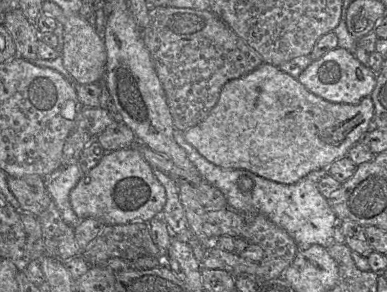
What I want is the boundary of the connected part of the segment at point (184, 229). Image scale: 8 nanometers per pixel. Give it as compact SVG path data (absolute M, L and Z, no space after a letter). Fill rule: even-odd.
M154 169L154 175L166 190L166 204L162 211L162 219L166 222L174 236L186 239L191 237L191 230L187 224L183 205L179 198L177 183L169 175Z

